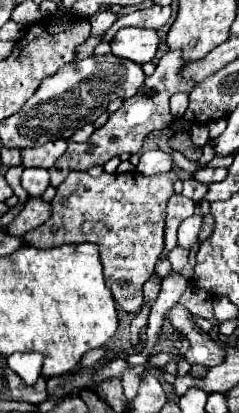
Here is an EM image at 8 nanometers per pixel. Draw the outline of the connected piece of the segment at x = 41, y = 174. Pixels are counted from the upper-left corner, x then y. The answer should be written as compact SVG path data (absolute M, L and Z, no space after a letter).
M25 168L21 176L21 186L29 196L41 196L49 186L49 174L45 168Z

